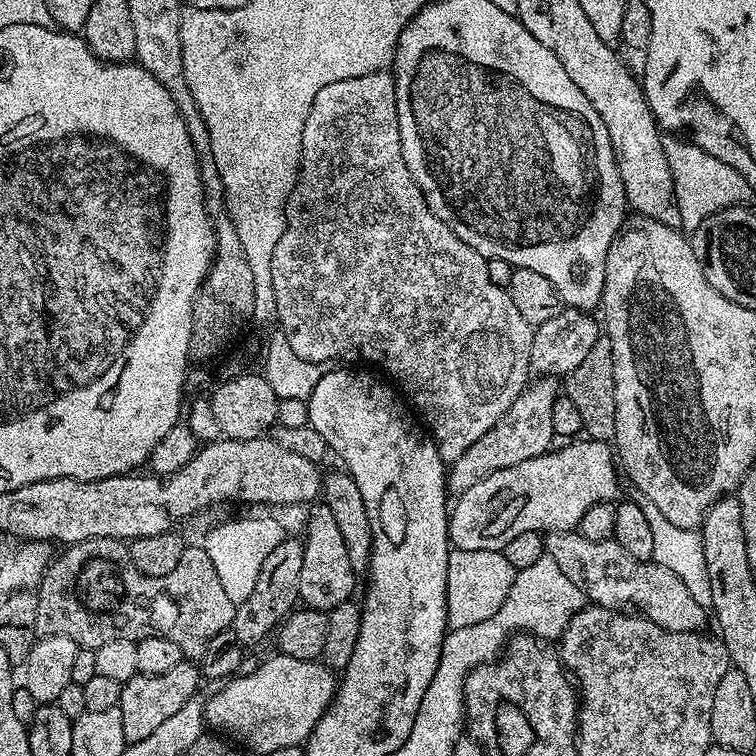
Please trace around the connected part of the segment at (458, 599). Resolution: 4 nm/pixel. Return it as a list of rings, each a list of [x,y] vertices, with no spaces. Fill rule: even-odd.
[[[452,548],[448,553],[446,570],[446,610],[449,629],[472,626],[495,614],[502,602],[506,602],[510,588],[516,580],[517,571],[514,566],[510,566],[510,562],[506,562],[503,551]]]

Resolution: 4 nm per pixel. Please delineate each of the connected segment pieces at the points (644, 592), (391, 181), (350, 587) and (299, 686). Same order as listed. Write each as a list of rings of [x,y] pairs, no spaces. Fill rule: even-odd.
[[[578,530],[554,531],[545,533],[544,549],[551,563],[558,566],[561,576],[564,576],[572,585],[577,586],[580,592],[597,607],[638,613],[644,619],[650,620],[672,633],[700,632],[705,629],[703,627],[707,620],[709,623],[710,616],[707,607],[702,606],[695,592],[688,590],[683,585],[678,574],[653,560],[637,560],[632,554],[627,553],[622,544],[614,538],[595,540],[592,537],[581,535]]]
[[[391,71],[371,72],[358,78],[346,78],[342,82],[330,82],[314,94],[306,126],[302,126],[302,146],[300,147],[300,171],[296,184],[284,211],[288,228],[274,250],[274,262],[270,262],[270,278],[274,282],[274,302],[279,331],[288,336],[290,348],[300,359],[310,363],[339,361],[339,356],[361,356],[368,364],[381,364],[394,381],[395,387],[406,397],[407,403],[418,413],[423,427],[436,442],[436,449],[445,465],[451,466],[490,426],[506,414],[506,410],[530,383],[530,346],[532,345],[533,325],[522,318],[518,306],[510,294],[494,282],[490,282],[488,260],[478,250],[474,250],[442,218],[430,210],[424,201],[422,190],[414,182],[406,162],[402,158],[402,146],[398,134],[398,106],[396,105],[396,83]]]
[[[316,502],[307,512],[308,533],[302,536],[304,557],[300,575],[300,600],[307,607],[327,610],[346,602],[353,595],[358,574],[350,566],[350,554],[346,554],[346,542],[342,542],[342,530],[338,530],[338,522],[334,522],[330,506]]]
[[[283,654],[275,655],[265,664],[258,665],[253,672],[245,671],[229,679],[223,686],[217,687],[220,689],[213,694],[212,700],[203,701],[204,718],[209,725],[217,724],[218,727],[225,728],[229,732],[227,735],[233,741],[241,740],[250,751],[260,754],[266,754],[270,750],[282,750],[282,746],[303,745],[314,730],[314,726],[322,718],[322,714],[332,704],[338,683],[333,669],[323,663],[290,658]]]

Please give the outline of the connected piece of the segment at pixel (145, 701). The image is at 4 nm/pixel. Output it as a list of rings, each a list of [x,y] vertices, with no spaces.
[[[185,658],[174,670],[166,670],[166,674],[157,676],[137,675],[125,682],[124,689],[120,695],[118,705],[122,714],[122,734],[128,744],[142,742],[142,738],[154,734],[166,718],[171,718],[176,711],[182,710],[186,702],[197,695],[196,687],[202,681],[202,673],[193,661]]]

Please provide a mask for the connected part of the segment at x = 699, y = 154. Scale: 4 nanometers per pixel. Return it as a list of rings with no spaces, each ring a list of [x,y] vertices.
[[[676,134],[665,135],[663,142],[664,153],[672,171],[680,222],[685,229],[695,230],[706,218],[721,212],[724,208],[748,206],[753,203],[754,189],[746,182],[746,178],[742,178],[742,174],[726,166],[726,162],[714,158],[714,154],[700,151],[697,144]]]

